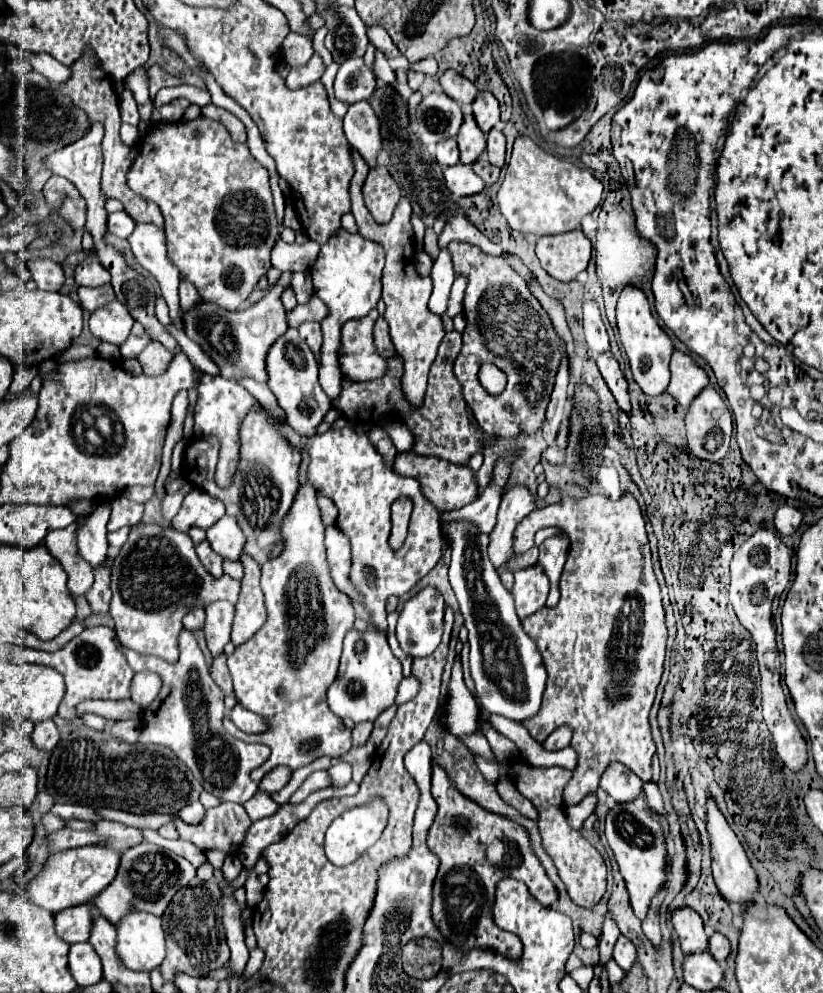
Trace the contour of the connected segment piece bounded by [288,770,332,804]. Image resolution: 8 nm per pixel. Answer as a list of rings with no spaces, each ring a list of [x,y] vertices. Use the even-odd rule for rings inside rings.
[[[322,770],[322,772],[314,772],[314,774],[310,774],[310,776],[302,782],[302,786],[290,796],[288,802],[298,804],[298,802],[306,800],[308,794],[312,794],[312,792],[316,792],[316,790],[320,790],[320,788],[326,788],[326,786],[332,786],[332,778],[330,778],[330,774],[328,774],[326,770]]]

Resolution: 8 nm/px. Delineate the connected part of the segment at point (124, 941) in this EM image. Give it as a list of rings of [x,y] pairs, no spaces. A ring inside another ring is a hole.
[[[128,912],[116,926],[118,954],[126,968],[136,972],[152,972],[166,956],[164,930],[158,916],[146,912]]]

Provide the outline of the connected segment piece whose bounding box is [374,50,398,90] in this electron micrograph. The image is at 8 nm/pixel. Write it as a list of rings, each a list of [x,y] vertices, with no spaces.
[[[376,50],[376,62],[374,62],[374,66],[376,66],[378,77],[384,80],[393,89],[398,90],[395,72],[389,66],[386,58],[384,58],[378,50]]]

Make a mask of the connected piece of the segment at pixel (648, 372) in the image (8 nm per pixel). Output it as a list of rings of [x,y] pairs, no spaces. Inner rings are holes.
[[[626,286],[618,298],[618,336],[626,350],[632,378],[640,386],[640,390],[648,396],[660,396],[666,392],[666,386],[670,382],[670,370],[668,362],[672,356],[672,340],[668,334],[658,326],[658,320],[652,316],[650,304],[642,290],[634,286]]]

